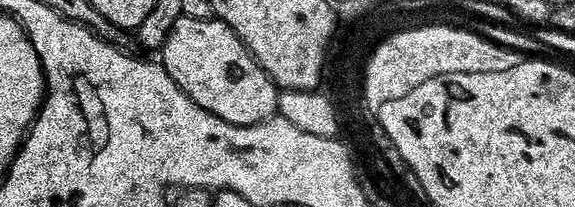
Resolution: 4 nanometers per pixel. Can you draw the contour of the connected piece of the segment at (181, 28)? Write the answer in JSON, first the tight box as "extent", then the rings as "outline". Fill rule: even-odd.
{"extent":[158,16,278,126],"outline":[[[181,16],[174,20],[174,28],[170,28],[170,36],[166,36],[163,46],[158,51],[158,61],[166,73],[172,77],[174,84],[194,104],[206,108],[214,116],[226,120],[230,124],[249,126],[264,122],[277,113],[276,99],[278,87],[256,59],[242,44],[242,40],[227,24],[213,16],[206,20],[190,20]]]}

